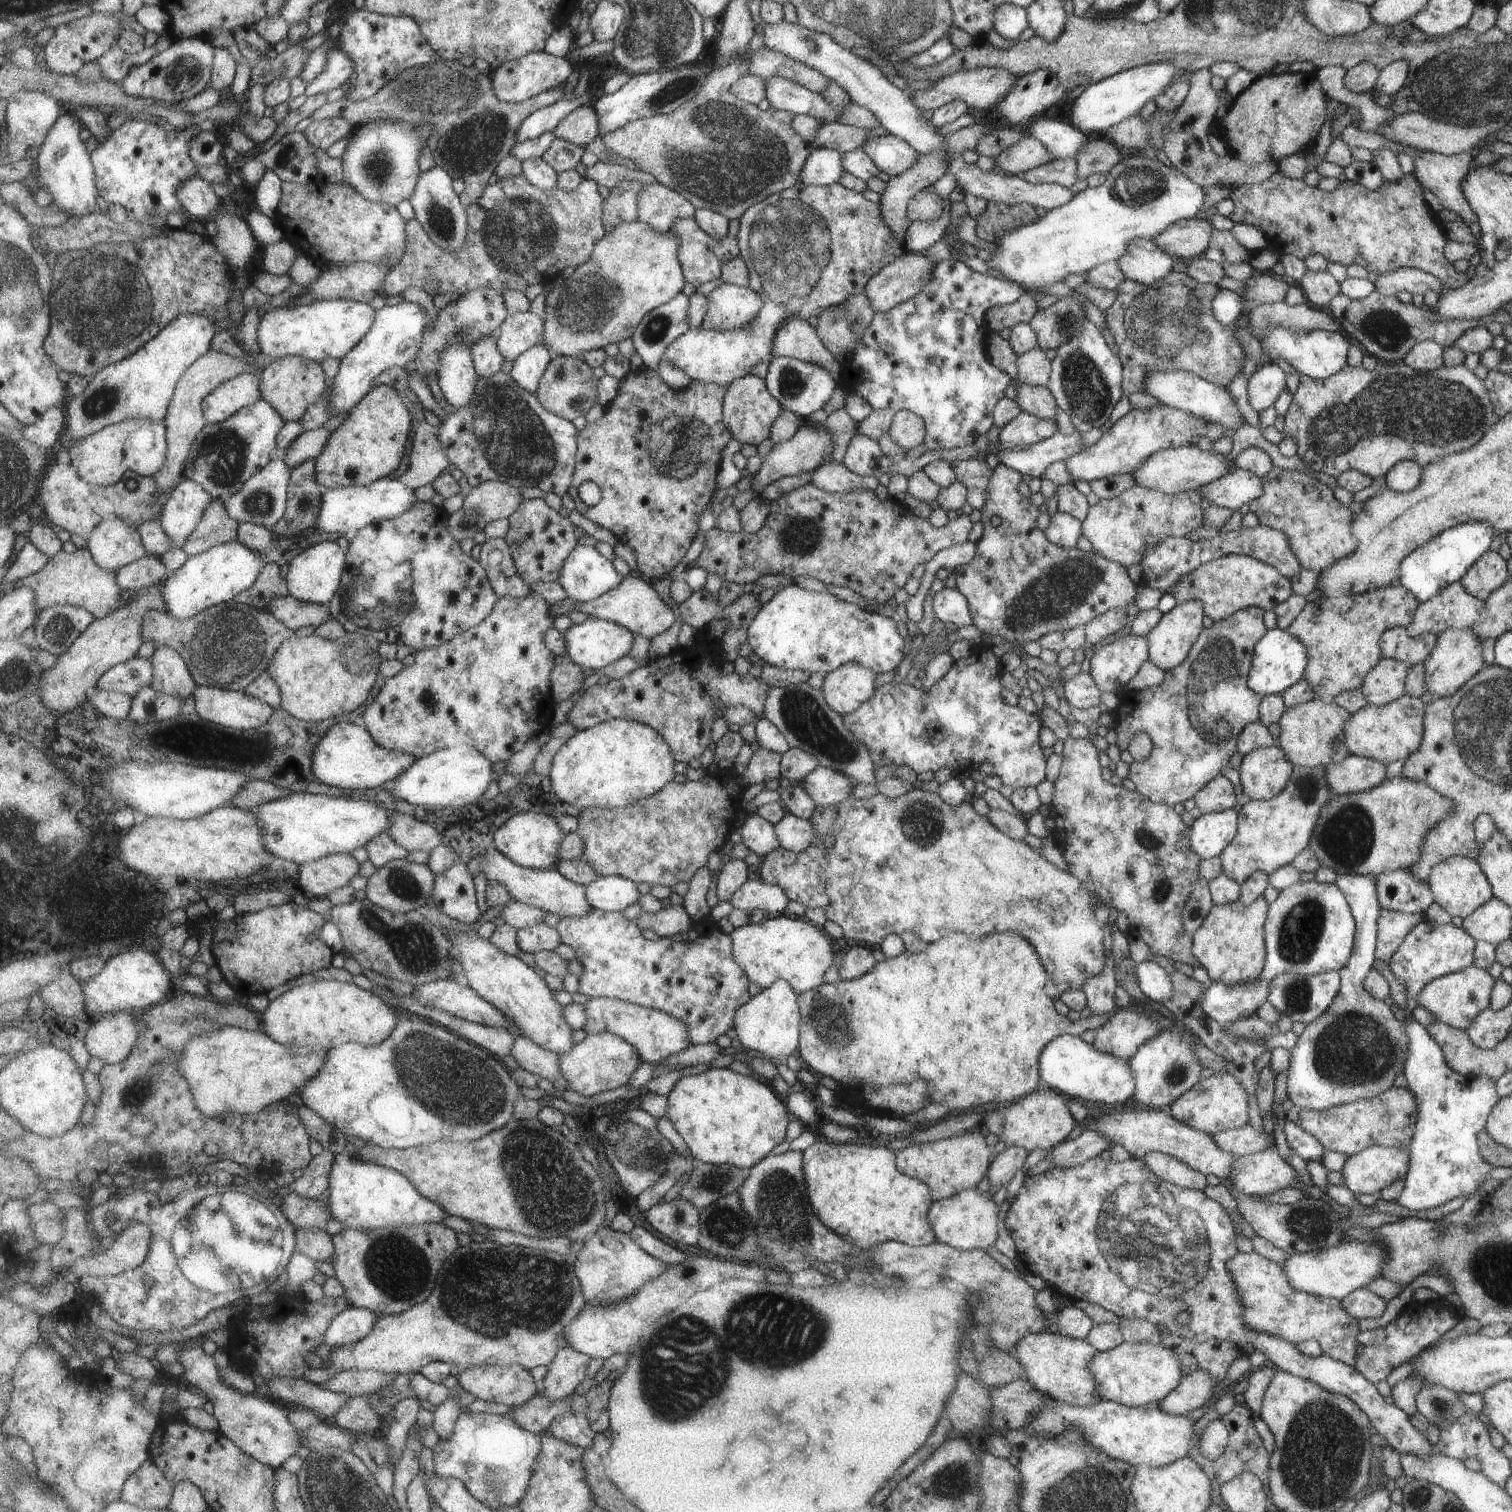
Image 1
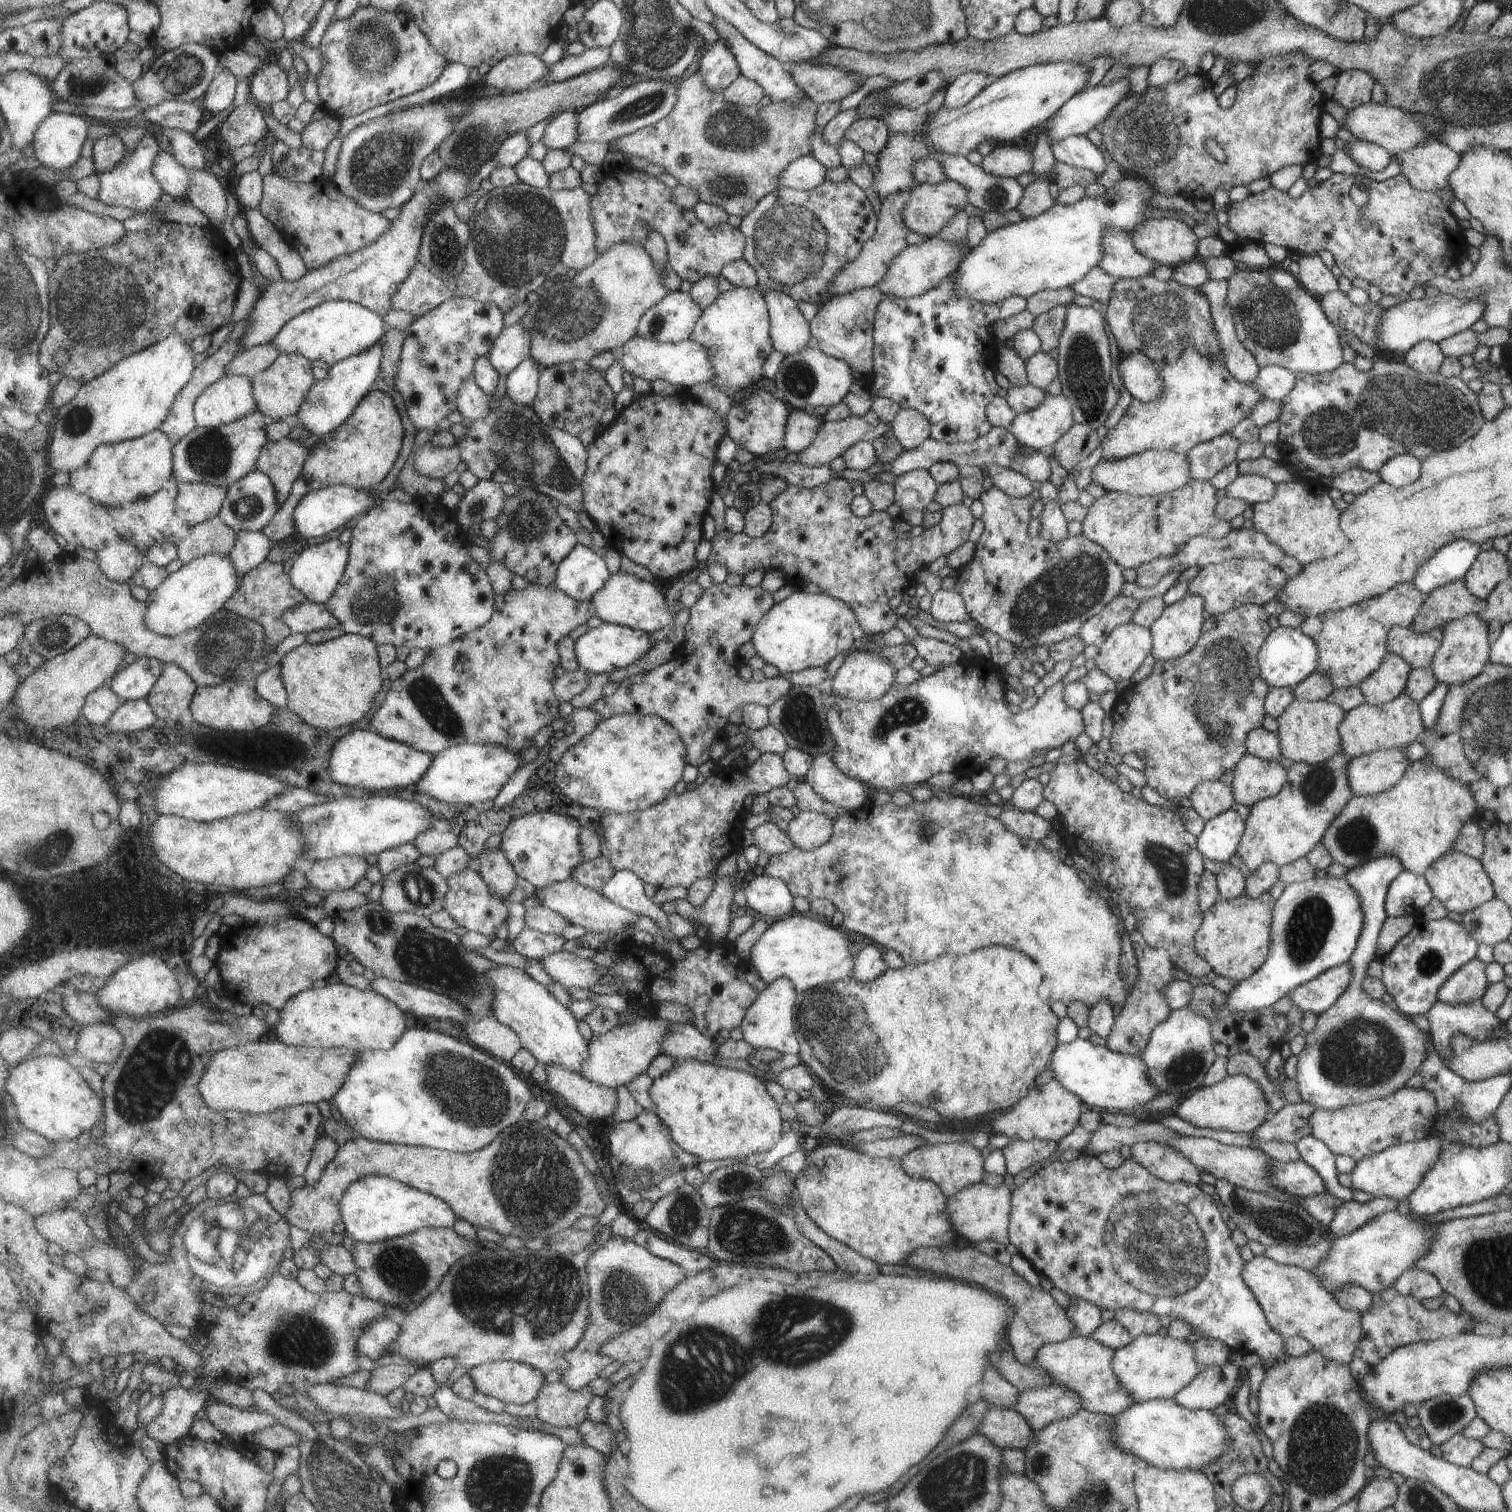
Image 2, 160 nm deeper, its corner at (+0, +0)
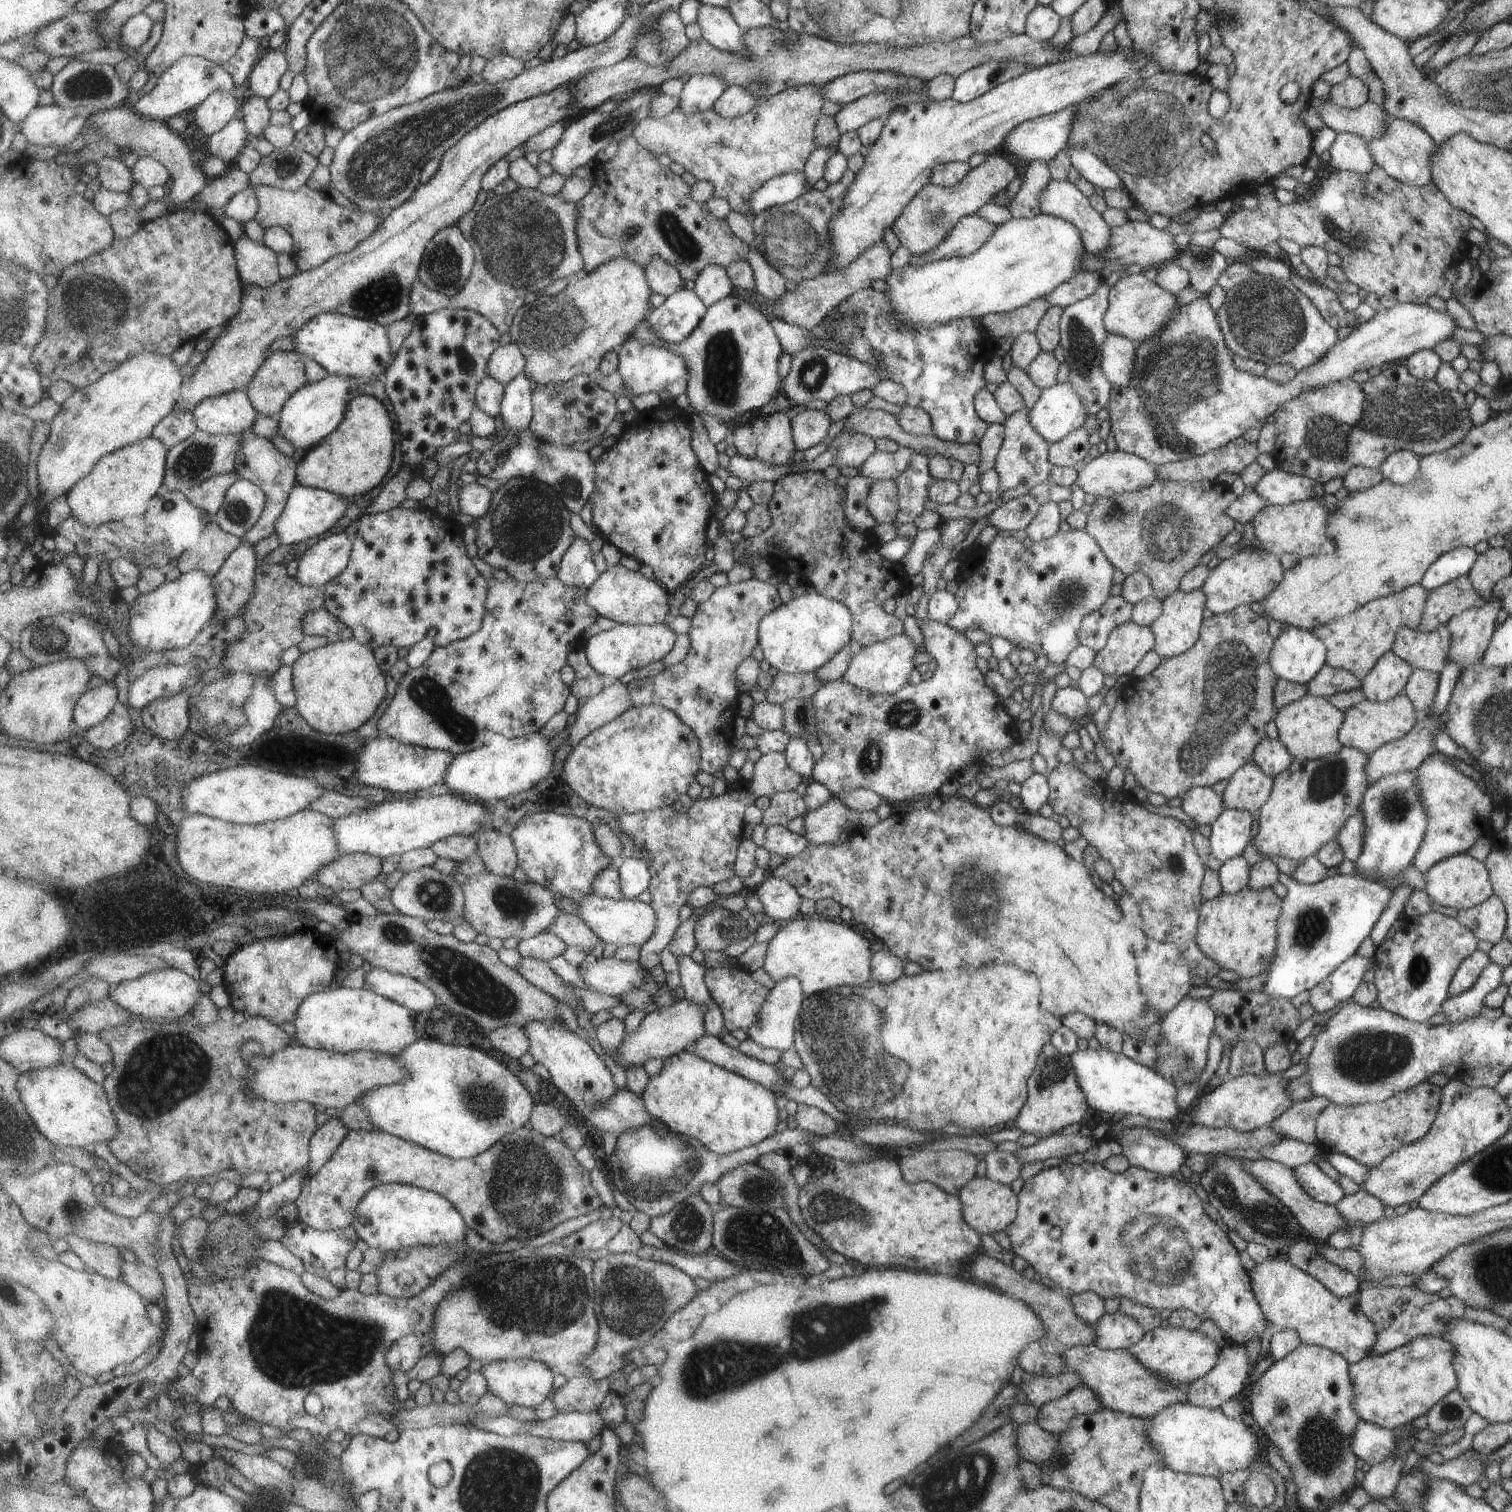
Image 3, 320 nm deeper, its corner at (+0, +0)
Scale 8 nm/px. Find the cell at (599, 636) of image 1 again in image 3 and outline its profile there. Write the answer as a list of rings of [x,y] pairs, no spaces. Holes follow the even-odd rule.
[[[667,622],[652,625],[619,623],[615,628],[601,631],[585,641],[584,648],[594,670],[610,681],[614,681],[631,670],[663,660],[675,648],[677,638],[679,636]]]

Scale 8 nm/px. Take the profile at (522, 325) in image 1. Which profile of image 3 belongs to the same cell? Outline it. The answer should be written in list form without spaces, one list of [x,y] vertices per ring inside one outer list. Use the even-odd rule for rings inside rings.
[[[511,341],[495,350],[490,358],[488,372],[495,380],[508,385],[524,372],[527,361],[519,345]]]

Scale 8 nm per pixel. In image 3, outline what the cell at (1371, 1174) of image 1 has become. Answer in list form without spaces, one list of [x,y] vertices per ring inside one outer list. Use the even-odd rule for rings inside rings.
[[[1450,1079],[1441,1088],[1438,1114],[1426,1136],[1394,1150],[1389,1157],[1370,1168],[1360,1188],[1384,1205],[1402,1210],[1450,1170],[1497,1141],[1510,1125],[1511,1114],[1506,1099],[1495,1089],[1471,1088],[1459,1080]]]

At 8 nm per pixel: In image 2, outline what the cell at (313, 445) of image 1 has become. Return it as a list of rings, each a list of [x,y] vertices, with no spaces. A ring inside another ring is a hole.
[[[289,437],[280,441],[269,439],[261,449],[255,470],[263,471],[273,479],[280,508],[291,496],[294,482],[303,474],[310,452],[311,448],[305,448]]]

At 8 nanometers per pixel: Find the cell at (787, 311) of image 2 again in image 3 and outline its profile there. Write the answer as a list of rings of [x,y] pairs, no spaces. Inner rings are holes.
[[[752,246],[749,251],[748,260],[753,267],[756,276],[756,290],[770,303],[775,303],[786,291],[784,276],[773,265],[770,265],[759,249]]]

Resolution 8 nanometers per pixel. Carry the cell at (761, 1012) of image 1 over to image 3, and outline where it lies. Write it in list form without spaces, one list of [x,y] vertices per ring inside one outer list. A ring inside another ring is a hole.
[[[785,977],[777,981],[760,1009],[758,1021],[746,1030],[748,1036],[759,1043],[759,1046],[777,1049],[779,1052],[795,1045],[795,1030],[799,1030],[799,1012],[805,998],[801,982],[795,977]]]

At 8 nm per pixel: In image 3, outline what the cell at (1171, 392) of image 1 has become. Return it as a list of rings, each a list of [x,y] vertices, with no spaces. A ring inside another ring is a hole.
[[[1107,333],[1102,342],[1102,373],[1106,379],[1118,387],[1126,387],[1130,379],[1130,370],[1134,368],[1134,350],[1132,340],[1115,333]]]

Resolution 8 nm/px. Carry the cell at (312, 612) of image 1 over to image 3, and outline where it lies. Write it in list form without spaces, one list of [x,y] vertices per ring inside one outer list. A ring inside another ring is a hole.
[[[327,608],[307,613],[303,621],[304,631],[307,635],[321,635],[328,638],[330,643],[323,648],[317,648],[311,652],[302,653],[297,662],[292,666],[294,670],[294,687],[298,696],[296,707],[299,712],[315,726],[315,730],[329,732],[329,734],[347,734],[357,728],[361,728],[365,722],[369,722],[381,702],[387,696],[386,673],[377,662],[374,649],[361,644],[354,639],[354,630],[349,628],[340,618],[337,618]]]

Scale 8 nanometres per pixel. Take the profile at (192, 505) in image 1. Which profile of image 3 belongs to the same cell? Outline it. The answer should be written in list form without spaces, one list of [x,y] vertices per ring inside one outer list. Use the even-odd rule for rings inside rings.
[[[236,471],[215,475],[203,484],[193,487],[186,492],[190,501],[206,510],[209,514],[216,515],[225,502],[227,491],[240,479]]]

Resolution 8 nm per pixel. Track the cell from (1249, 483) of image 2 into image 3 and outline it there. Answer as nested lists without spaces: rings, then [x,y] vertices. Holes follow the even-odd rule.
[[[1282,468],[1267,471],[1250,489],[1263,497],[1269,505],[1288,505],[1292,502],[1324,497],[1322,484],[1303,475],[1286,473]]]

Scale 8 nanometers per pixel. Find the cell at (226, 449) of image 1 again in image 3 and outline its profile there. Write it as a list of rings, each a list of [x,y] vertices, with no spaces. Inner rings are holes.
[[[197,429],[193,436],[168,449],[164,490],[186,493],[215,475],[235,471],[236,454],[242,447],[242,438],[247,432],[244,431],[236,435],[212,435]]]

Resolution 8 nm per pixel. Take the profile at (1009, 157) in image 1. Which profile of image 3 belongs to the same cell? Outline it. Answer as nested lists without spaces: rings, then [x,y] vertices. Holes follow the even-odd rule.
[[[997,150],[988,153],[983,162],[970,168],[970,172],[953,186],[942,187],[927,182],[906,204],[902,214],[891,226],[891,230],[900,244],[909,250],[912,258],[929,253],[947,238],[950,230],[962,217],[972,215],[980,206],[991,202],[994,195],[1003,191],[1013,178],[1015,168],[1009,164],[1003,152]]]

